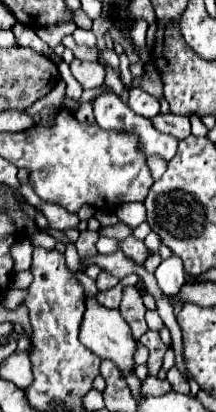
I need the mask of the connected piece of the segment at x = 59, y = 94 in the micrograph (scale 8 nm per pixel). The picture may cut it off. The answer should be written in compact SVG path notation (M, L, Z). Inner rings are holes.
M59 80L56 85L57 86L55 86L44 98L36 101L30 108L26 108L24 114L34 116L34 114L40 112L45 106L59 108L65 96L66 84L63 80Z

